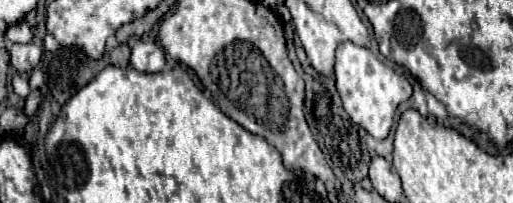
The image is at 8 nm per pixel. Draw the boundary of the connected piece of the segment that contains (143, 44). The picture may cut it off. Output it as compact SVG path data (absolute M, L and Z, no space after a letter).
M139 39L131 51L131 65L143 73L157 73L165 67L165 51L157 41Z

